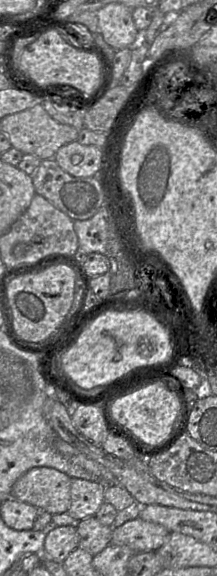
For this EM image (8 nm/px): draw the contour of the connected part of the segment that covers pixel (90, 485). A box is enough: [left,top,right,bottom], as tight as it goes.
[67,478,105,521]

